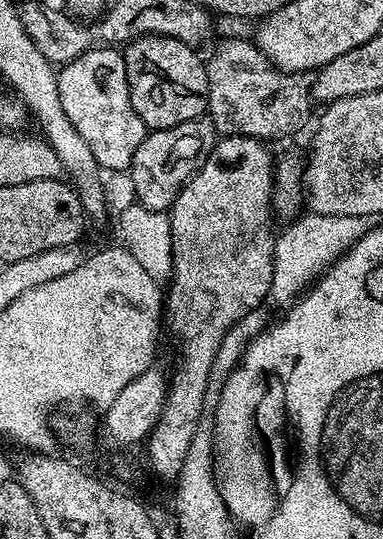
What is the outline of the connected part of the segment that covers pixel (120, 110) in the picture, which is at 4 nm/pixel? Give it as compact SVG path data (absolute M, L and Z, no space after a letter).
M115 47L90 49L62 66L58 74L61 107L65 107L65 115L69 115L69 123L77 127L81 139L89 143L100 170L130 170L133 155L149 130L137 111L133 111L122 52Z

